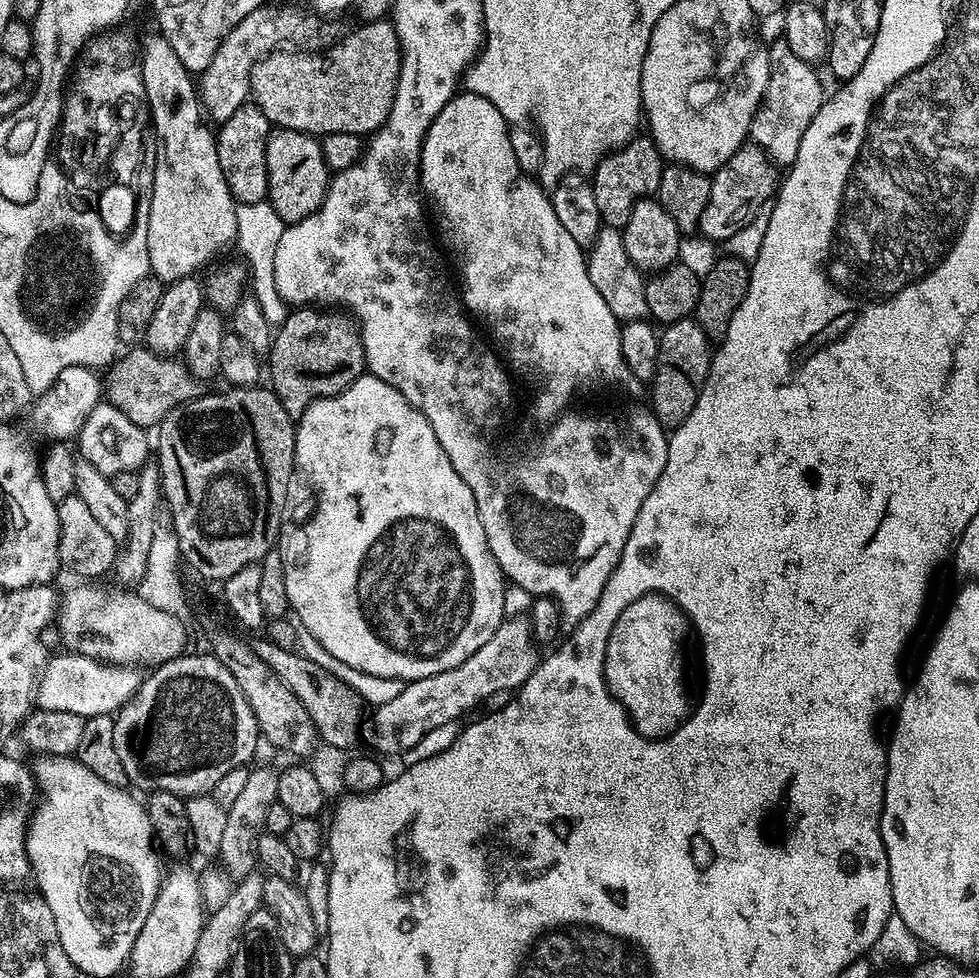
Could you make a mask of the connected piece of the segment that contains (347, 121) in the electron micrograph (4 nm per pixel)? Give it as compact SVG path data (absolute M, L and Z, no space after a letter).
M387 19L375 20L372 23L361 23L358 28L354 29L349 36L341 38L337 44L329 46L325 52L321 50L277 50L262 56L250 70L250 84L248 90L250 93L251 103L257 104L262 110L262 114L266 114L269 125L277 128L289 128L290 130L298 130L299 132L307 132L308 135L314 137L322 137L331 132L341 132L342 134L354 134L361 138L367 137L373 132L377 132L384 125L386 118L390 114L390 106L394 102L394 94L398 86L398 78L400 77L400 43L398 36L392 24Z

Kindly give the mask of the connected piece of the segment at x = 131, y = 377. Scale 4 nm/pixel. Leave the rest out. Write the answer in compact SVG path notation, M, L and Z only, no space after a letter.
M132 346L107 369L102 380L102 392L107 403L114 405L130 422L142 429L152 430L170 414L170 410L188 400L196 400L205 395L206 388L192 376L187 366L176 358L156 356L147 347Z

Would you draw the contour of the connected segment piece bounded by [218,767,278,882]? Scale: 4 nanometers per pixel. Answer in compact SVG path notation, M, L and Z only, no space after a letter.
M252 768L244 788L238 793L234 806L226 814L226 827L222 833L222 850L218 860L232 882L239 882L257 871L256 847L261 836L265 835L266 813L270 806L277 804L278 772L272 768Z

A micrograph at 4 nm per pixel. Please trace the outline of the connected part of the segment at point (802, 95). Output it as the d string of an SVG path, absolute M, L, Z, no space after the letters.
M779 38L768 48L768 65L770 74L764 91L764 101L752 119L751 143L759 146L771 159L780 166L790 166L796 160L802 134L814 122L814 114L824 105L826 91L820 81L817 69L811 64L802 62L794 50L790 50L787 39Z

